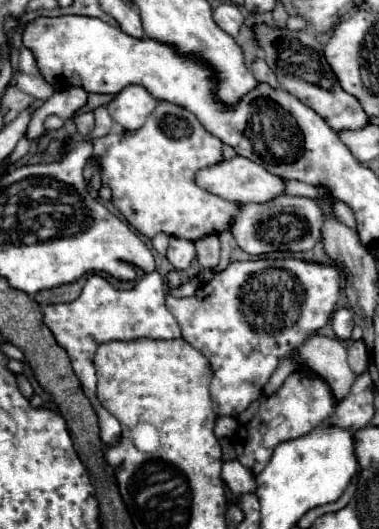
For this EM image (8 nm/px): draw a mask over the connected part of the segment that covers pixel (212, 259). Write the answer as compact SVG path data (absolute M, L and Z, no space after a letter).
M207 235L195 241L197 247L197 261L201 267L217 267L219 263L219 239L217 235Z

